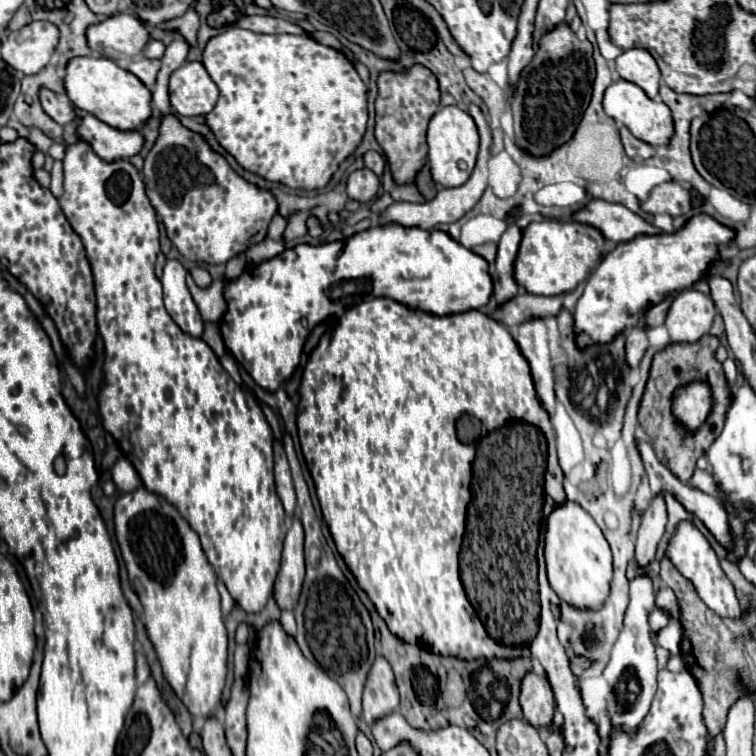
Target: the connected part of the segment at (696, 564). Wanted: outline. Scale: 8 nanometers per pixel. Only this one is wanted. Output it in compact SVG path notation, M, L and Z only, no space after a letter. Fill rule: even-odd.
M684 520L684 522L680 522L676 526L674 536L668 542L666 554L672 560L672 564L678 568L678 572L696 586L698 596L702 598L702 602L710 610L714 610L716 614L720 614L724 618L738 618L740 616L740 604L738 604L738 598L736 598L732 582L726 578L724 570L720 568L720 562L718 562L714 550L710 548L708 540L702 536L702 532L692 522Z

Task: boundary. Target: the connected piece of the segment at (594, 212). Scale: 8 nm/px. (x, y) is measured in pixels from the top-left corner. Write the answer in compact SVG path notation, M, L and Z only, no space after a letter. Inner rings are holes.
M592 200L588 202L588 206L584 206L582 210L578 210L572 220L594 226L596 230L600 230L604 234L606 240L612 242L630 242L640 234L662 234L662 230L658 230L654 224L646 222L644 218L640 218L638 214L634 214L632 210L628 210L622 204L610 204L604 200Z

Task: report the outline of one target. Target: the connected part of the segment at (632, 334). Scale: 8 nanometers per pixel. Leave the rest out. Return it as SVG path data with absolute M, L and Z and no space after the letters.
M644 324L636 326L634 330L628 332L626 336L626 360L630 364L630 368L636 368L648 348L648 336L646 336L648 328Z

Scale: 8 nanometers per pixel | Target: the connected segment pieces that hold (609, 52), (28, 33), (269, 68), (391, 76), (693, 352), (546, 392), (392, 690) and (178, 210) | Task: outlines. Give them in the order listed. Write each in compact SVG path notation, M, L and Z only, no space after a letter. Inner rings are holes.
M596 32L596 38L598 38L598 46L600 46L600 52L606 60L614 60L616 56L620 56L624 50L618 48L612 40L610 40L610 34L608 32Z
M32 22L10 32L2 42L2 60L24 74L38 74L58 44L58 28L50 22Z
M228 28L226 32L214 36L208 40L204 52L202 52L202 64L204 68L208 70L210 78L216 82L216 86L220 86L220 98L214 106L212 112L206 114L206 124L210 126L210 130L214 132L216 140L220 142L220 146L232 154L236 158L236 162L248 170L248 172L254 172L266 180L272 180L272 182L280 182L284 186L290 186L290 188L302 188L302 190L320 190L324 188L332 174L338 170L338 166L350 156L354 154L354 150L362 144L362 138L366 134L366 124L368 124L368 106L366 106L366 86L364 82L360 80L354 64L342 54L340 50L334 50L334 48L328 48L320 42L316 42L314 38L310 36L294 36L294 34L256 34L256 32L250 32L250 30L244 30L244 28Z
M414 66L408 72L384 72L378 78L376 98L376 140L384 148L392 176L398 184L414 182L416 172L424 166L428 152L426 128L430 118L438 112L440 92L438 82L424 66Z
M702 336L694 344L672 342L662 352L658 352L654 356L654 360L652 360L650 380L646 384L642 406L640 406L640 412L638 412L640 426L654 440L654 450L656 450L658 460L684 484L692 478L692 474L696 470L696 460L718 438L718 434L720 434L720 430L724 426L726 410L730 406L730 390L726 386L724 370L722 370L720 362L716 360L716 348L718 348L718 338ZM690 382L708 382L708 386L712 390L712 410L710 410L704 426L700 430L696 430L696 432L684 430L684 426L680 426L680 422L676 422L676 418L672 414L674 392L678 388L682 388L682 386L688 386Z
M530 320L530 322L520 324L516 342L520 346L522 356L530 364L536 396L542 408L552 416L552 410L556 406L554 370L550 364L550 350L548 350L548 336L546 336L544 320Z
M376 658L376 662L370 668L366 686L364 686L362 718L366 720L368 726L372 726L376 720L394 712L398 704L400 704L400 696L396 690L392 668L386 662L386 658Z
M174 38L162 56L162 68L158 72L156 86L152 90L154 110L160 112L160 136L146 156L144 182L150 204L166 226L166 234L180 254L194 262L226 264L232 256L244 252L252 240L266 238L266 228L272 216L278 212L278 204L268 190L256 188L240 178L224 160L224 156L212 152L202 136L186 130L172 114L168 102L168 78L186 62L190 42L186 38ZM208 170L214 180L208 184Z

